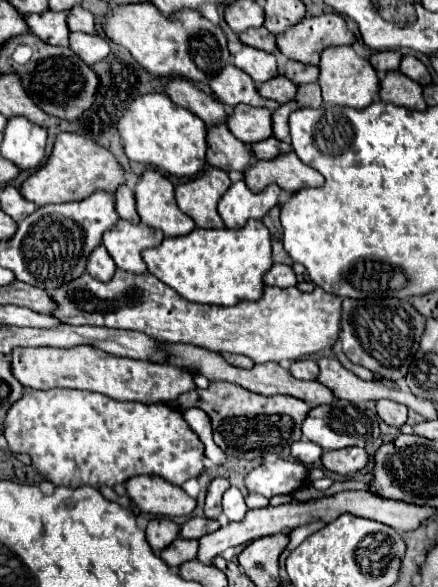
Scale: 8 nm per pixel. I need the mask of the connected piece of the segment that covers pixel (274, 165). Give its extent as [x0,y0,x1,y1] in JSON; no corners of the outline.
[244,152,324,192]

